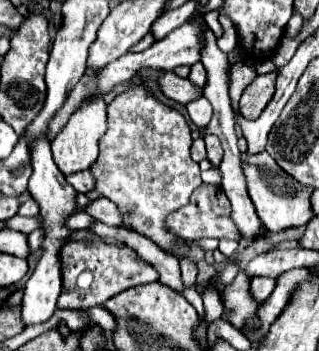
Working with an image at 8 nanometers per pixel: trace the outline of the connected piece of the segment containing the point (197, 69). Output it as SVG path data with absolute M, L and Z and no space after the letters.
M197 62L197 64L193 64L193 66L191 66L191 74L189 74L189 78L191 78L191 82L193 82L193 84L197 84L199 88L203 88L203 86L205 86L207 72L205 72L205 68L203 68L203 64L201 64L201 62Z

